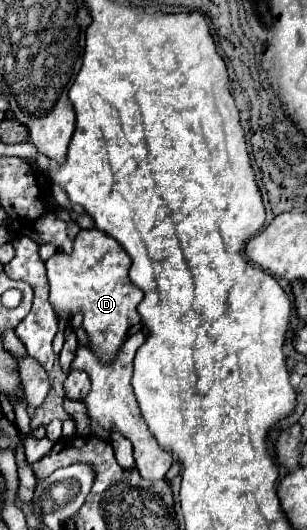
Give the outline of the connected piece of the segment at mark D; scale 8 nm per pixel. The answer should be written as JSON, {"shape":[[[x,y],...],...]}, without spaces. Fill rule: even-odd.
{"shape":[[[99,229],[81,231],[73,241],[73,253],[55,253],[47,263],[47,279],[51,285],[49,301],[57,313],[83,313],[83,329],[89,337],[87,347],[103,361],[111,363],[127,339],[127,331],[141,321],[137,305],[141,289],[129,279],[131,259],[125,249]]]}

